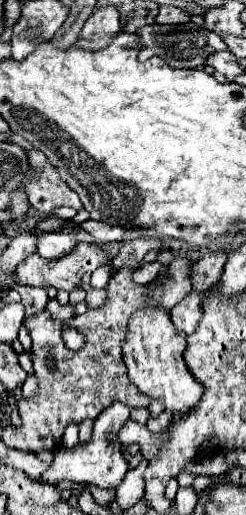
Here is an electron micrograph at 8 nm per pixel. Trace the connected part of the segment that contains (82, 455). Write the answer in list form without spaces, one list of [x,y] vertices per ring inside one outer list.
[[[115,402],[109,408],[105,408],[101,412],[101,416],[95,420],[95,428],[93,428],[95,440],[91,440],[85,446],[75,446],[73,450],[61,448],[55,454],[49,470],[43,474],[43,482],[57,484],[61,480],[69,480],[75,484],[89,484],[89,486],[97,486],[103,490],[117,488],[121,484],[121,480],[125,478],[127,464],[125,464],[123,454],[121,454],[121,446],[115,440],[111,440],[111,436],[117,436],[119,428],[127,422],[127,418],[129,418],[129,408],[121,402]]]

